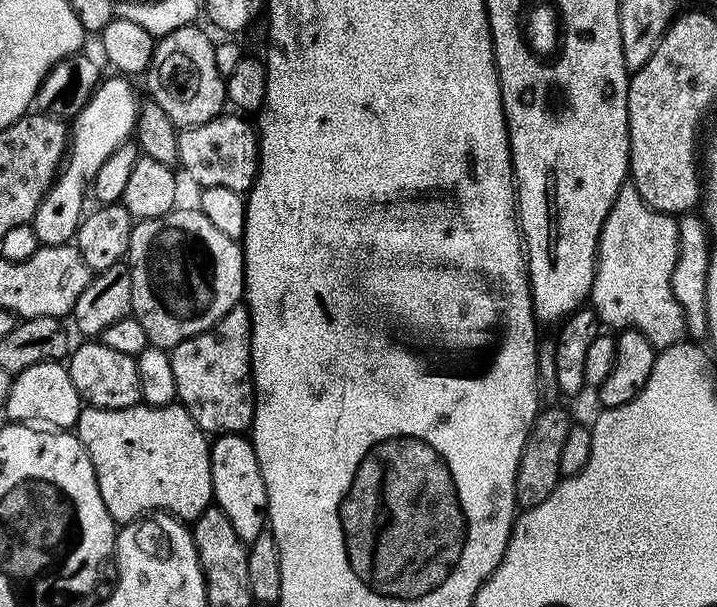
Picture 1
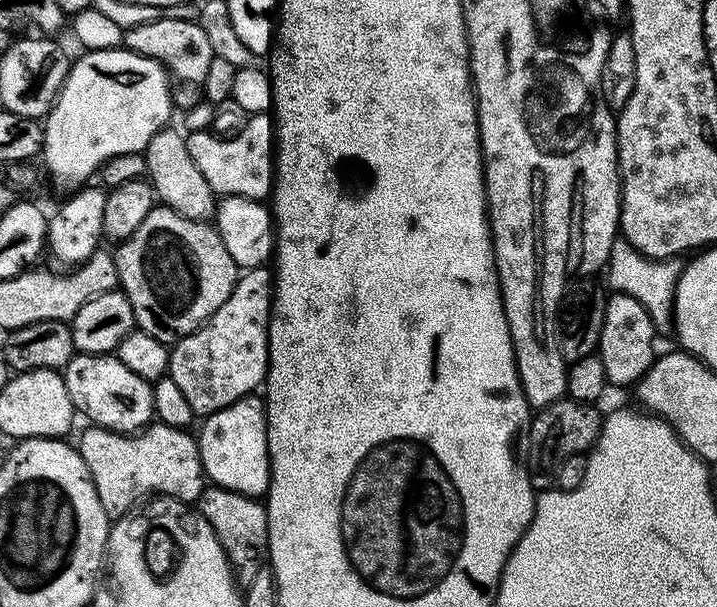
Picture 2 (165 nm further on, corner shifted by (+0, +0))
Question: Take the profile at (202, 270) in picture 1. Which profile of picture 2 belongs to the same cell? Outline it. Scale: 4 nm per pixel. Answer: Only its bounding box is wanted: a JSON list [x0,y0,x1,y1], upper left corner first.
[117,206,236,346]

